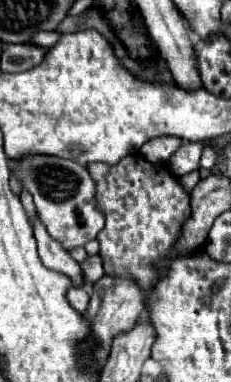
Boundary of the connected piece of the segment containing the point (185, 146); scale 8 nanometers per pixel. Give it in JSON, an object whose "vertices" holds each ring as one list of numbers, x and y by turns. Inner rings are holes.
{"vertices":[[181,143,181,147,169,157,169,171,175,177,181,177,185,173,191,173,199,167,199,157,201,157,203,145,199,143]]}

